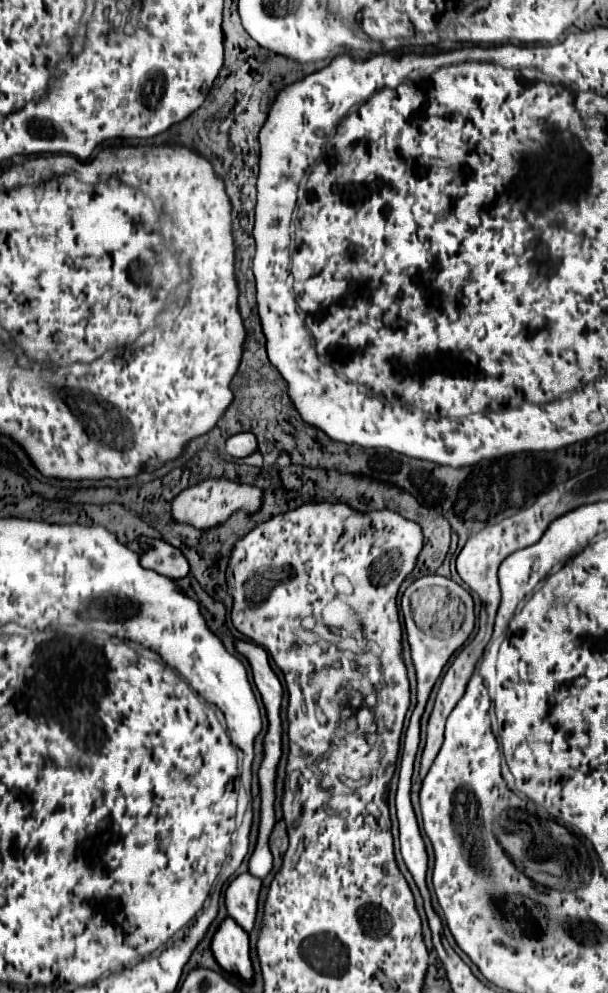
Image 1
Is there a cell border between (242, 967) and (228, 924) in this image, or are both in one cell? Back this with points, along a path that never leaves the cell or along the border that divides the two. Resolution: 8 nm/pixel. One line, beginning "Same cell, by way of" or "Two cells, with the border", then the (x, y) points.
Same cell, by way of (243, 950)

